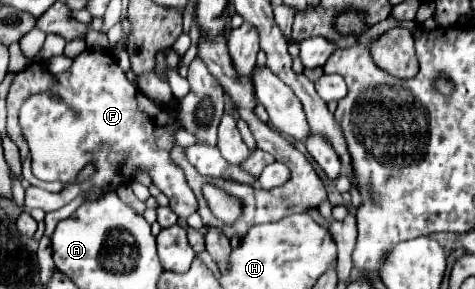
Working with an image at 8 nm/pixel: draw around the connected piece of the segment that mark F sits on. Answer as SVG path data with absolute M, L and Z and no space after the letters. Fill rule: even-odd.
M94 49L82 51L74 59L72 67L60 75L54 75L54 79L56 79L56 83L50 89L46 89L38 95L30 95L20 109L20 129L22 129L22 135L30 149L32 173L38 179L46 182L76 183L78 171L88 161L96 163L98 173L94 179L88 179L82 185L68 185L62 193L50 193L50 191L30 185L26 189L26 209L28 211L36 209L36 207L46 213L56 211L56 209L68 205L80 193L86 195L86 201L98 201L98 197L102 197L102 193L106 193L106 191L114 193L120 185L128 183L136 173L142 173L142 171L148 173L152 183L170 199L170 205L178 217L188 217L190 213L196 211L198 203L184 177L184 171L170 157L170 151L176 145L174 133L178 129L182 129L182 123L178 121L178 117L180 117L178 107L164 109L164 107L152 103L134 83L128 81L126 73L120 69L120 65L112 57L112 53L104 53L104 51L94 51Z

